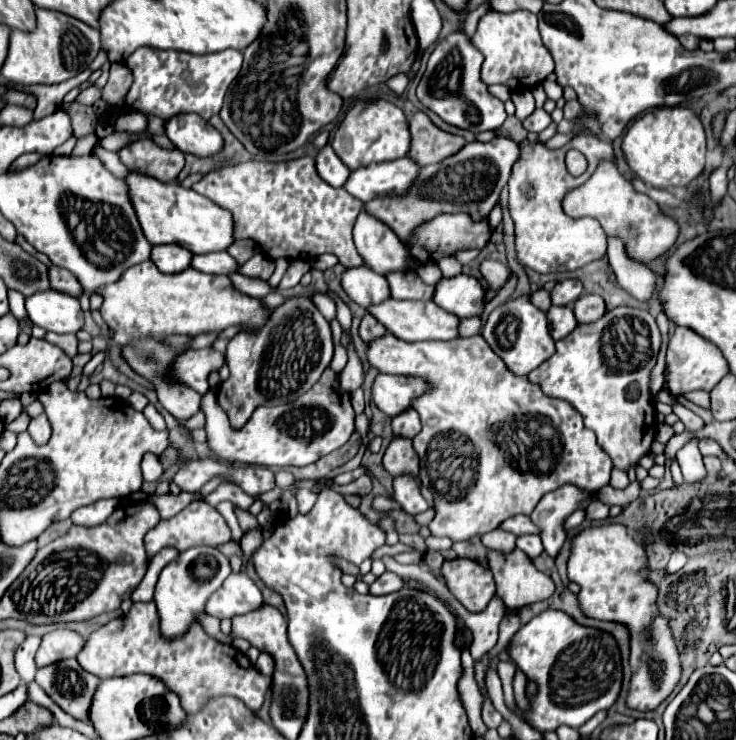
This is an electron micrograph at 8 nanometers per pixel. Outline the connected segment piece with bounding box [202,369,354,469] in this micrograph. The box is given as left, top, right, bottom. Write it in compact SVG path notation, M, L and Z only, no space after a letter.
M326 369L320 381L296 401L280 407L258 407L242 429L230 427L212 389L202 397L202 411L206 415L208 447L214 457L226 463L248 463L278 469L288 465L302 467L340 449L354 433L354 409L350 405L350 395L340 387L338 375L330 369Z

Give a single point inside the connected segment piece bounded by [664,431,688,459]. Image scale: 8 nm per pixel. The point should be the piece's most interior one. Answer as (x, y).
(677, 441)

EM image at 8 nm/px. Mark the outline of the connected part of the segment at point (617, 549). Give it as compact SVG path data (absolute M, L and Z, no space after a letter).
M604 523L604 525L592 525L580 529L572 537L570 547L570 559L568 559L568 577L570 581L580 585L580 605L582 611L590 617L604 619L604 621L620 621L628 625L632 641L630 641L630 665L632 665L632 687L628 693L628 707L638 711L652 711L656 709L676 687L680 679L680 659L678 651L672 639L672 631L668 629L668 621L660 617L656 607L656 587L646 581L648 571L648 559L642 547L638 547L632 537L628 535L628 529L622 523Z

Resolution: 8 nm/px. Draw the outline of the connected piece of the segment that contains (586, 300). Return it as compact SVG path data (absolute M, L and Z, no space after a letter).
M582 295L574 303L574 315L578 323L594 323L606 313L604 299L598 295Z

